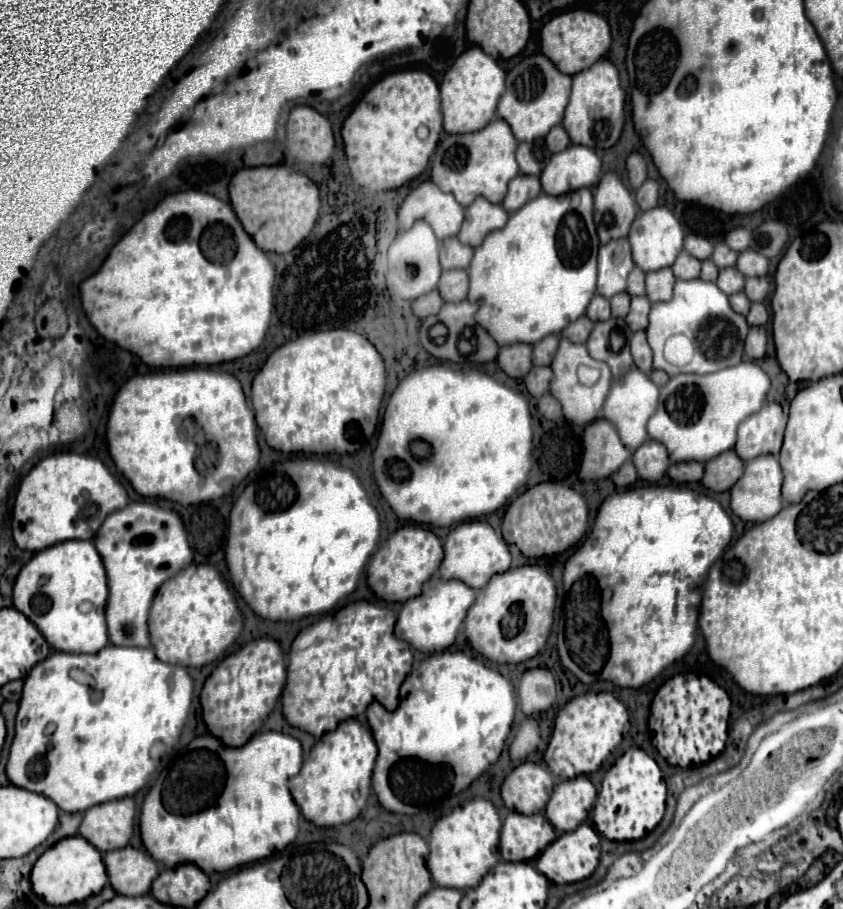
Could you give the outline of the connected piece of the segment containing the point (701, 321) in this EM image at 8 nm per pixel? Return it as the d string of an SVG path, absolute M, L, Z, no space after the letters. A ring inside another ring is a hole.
M678 279L674 285L672 299L666 303L654 303L652 305L650 325L646 329L648 343L654 351L654 365L652 367L662 369L668 375L678 375L678 373L704 375L704 373L714 373L716 369L738 365L742 361L742 355L744 355L746 333L748 333L746 317L736 313L730 307L726 293L722 293L714 283L702 281L702 279L692 279L692 281ZM676 333L686 335L694 343L694 349L696 349L694 359L684 367L670 365L668 361L664 361L664 355L662 355L664 341Z

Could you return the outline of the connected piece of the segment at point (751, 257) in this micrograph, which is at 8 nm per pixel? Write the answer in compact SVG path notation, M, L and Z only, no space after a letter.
M748 249L748 251L744 251L744 253L738 255L736 269L744 277L764 277L768 273L768 259L764 255Z

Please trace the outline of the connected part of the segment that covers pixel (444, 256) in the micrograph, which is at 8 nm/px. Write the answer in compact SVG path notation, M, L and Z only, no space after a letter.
M446 237L446 239L438 239L440 247L438 247L438 261L444 271L452 271L452 269L464 269L468 271L468 265L472 261L472 253L474 249L470 245L464 245L458 241L458 237Z

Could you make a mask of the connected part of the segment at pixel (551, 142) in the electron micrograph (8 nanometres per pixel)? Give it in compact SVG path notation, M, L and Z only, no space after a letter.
M556 125L550 129L550 133L546 135L546 147L552 151L552 153L558 153L560 149L566 149L570 145L570 139L568 139L568 133L562 125Z

